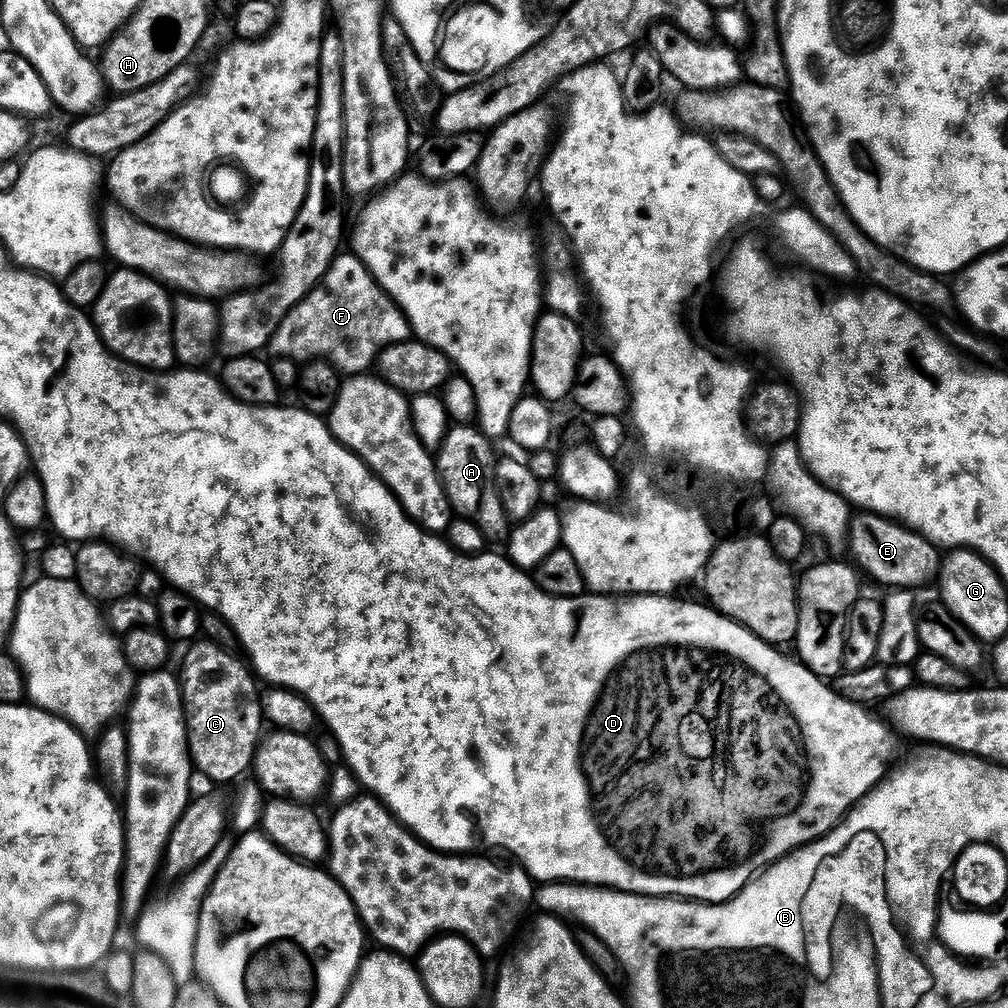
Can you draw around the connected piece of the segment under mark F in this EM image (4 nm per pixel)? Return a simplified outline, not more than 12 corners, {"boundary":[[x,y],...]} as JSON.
{"boundary":[[341,254],[271,355],[349,377],[409,339],[400,307]]}

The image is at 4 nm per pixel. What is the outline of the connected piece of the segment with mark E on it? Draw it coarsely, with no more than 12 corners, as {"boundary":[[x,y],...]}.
{"boundary":[[853,515],[851,559],[892,590],[935,581],[941,549],[887,516]]}

